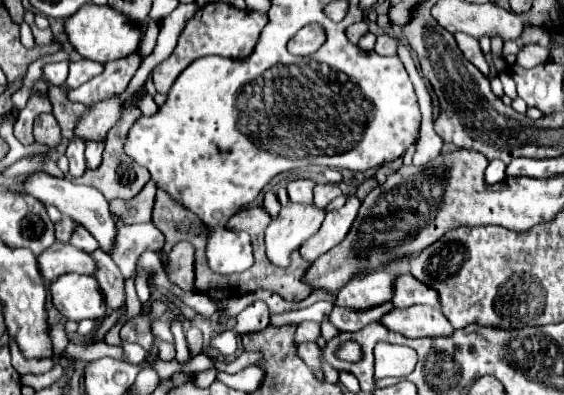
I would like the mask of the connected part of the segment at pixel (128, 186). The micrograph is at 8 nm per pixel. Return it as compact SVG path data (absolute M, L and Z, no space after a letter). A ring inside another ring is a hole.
M128 103L128 105L122 109L120 121L118 121L118 123L108 131L108 135L106 135L106 149L104 149L100 167L94 169L94 171L86 171L82 177L74 179L74 183L98 187L108 201L112 201L114 197L132 199L134 195L140 193L140 189L142 189L142 187L146 185L146 181L150 179L150 173L148 173L144 167L138 167L138 169L136 169L136 163L134 163L126 153L122 153L122 147L124 147L124 141L126 141L126 131L128 131L128 127L134 125L134 121L136 121L140 115L142 115L142 111L140 111L134 103Z

